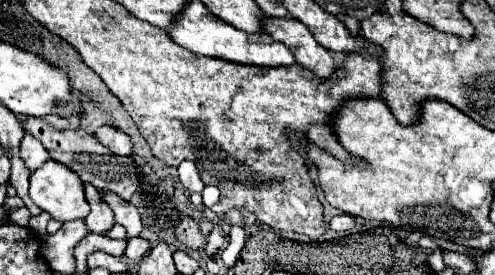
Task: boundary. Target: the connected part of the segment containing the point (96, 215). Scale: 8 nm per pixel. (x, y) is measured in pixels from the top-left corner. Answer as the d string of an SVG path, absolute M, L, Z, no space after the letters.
M89 183L85 185L85 197L87 197L89 205L91 205L91 213L85 219L89 231L91 233L107 233L115 225L111 207L103 201L103 195Z

